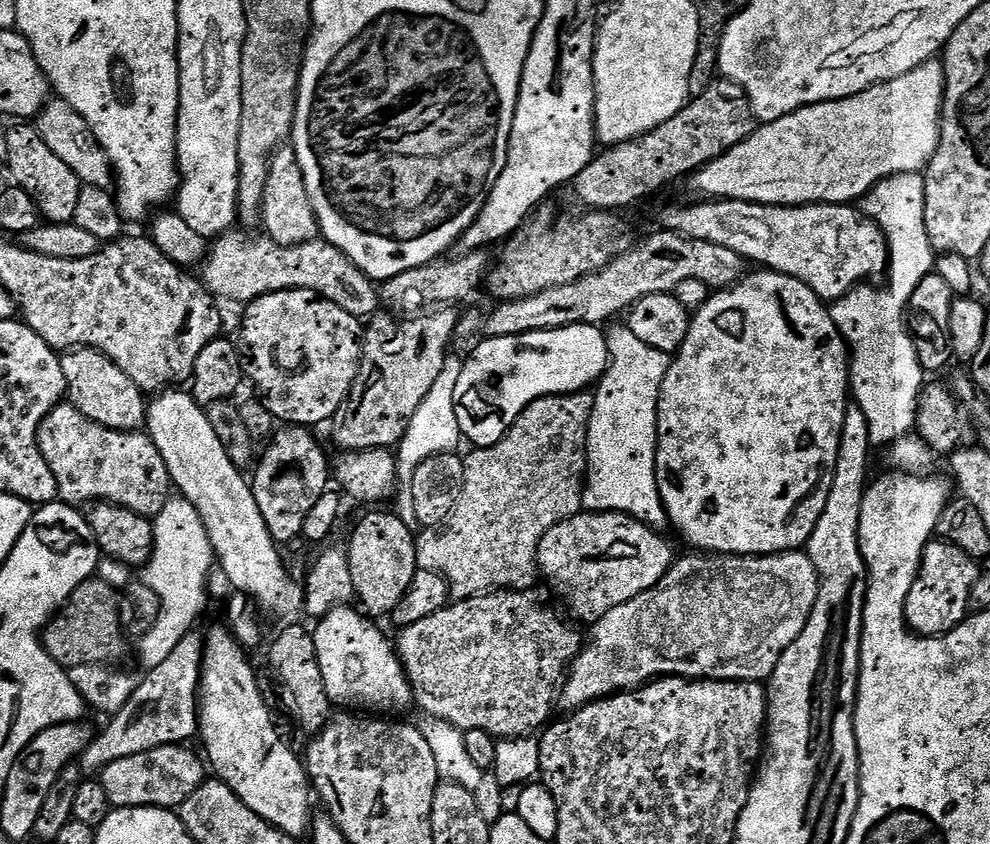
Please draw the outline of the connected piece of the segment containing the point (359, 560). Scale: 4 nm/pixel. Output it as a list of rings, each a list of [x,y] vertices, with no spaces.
[[[380,510],[369,511],[372,512],[369,516],[362,517],[353,526],[352,537],[346,543],[355,603],[360,603],[361,613],[372,618],[387,617],[406,593],[404,560],[400,557],[400,551],[404,548],[408,528],[398,517],[376,511]]]

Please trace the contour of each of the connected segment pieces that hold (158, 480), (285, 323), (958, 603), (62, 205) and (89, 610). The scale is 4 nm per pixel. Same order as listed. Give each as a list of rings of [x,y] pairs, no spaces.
[[[64,402],[53,408],[41,422],[36,430],[36,443],[39,459],[43,460],[56,483],[56,495],[65,504],[117,504],[138,516],[154,518],[162,510],[164,503],[170,499],[168,471],[154,442],[143,431],[118,432],[113,428],[103,428],[88,421],[76,408]]]
[[[282,290],[281,292],[271,292],[265,296],[260,296],[257,300],[253,300],[251,304],[243,309],[244,321],[240,324],[240,344],[238,340],[238,356],[242,361],[242,372],[248,375],[250,383],[256,387],[256,392],[260,395],[260,404],[272,416],[284,420],[288,426],[313,426],[312,424],[320,424],[323,420],[331,421],[336,413],[340,410],[340,405],[344,403],[344,399],[348,397],[348,391],[352,388],[352,382],[356,379],[356,370],[360,362],[360,345],[361,337],[358,335],[358,328],[352,325],[354,320],[353,313],[344,312],[337,308],[328,300],[324,300],[316,292],[310,290]]]
[[[929,542],[920,559],[920,569],[912,585],[907,588],[902,603],[902,616],[913,633],[922,636],[939,636],[952,631],[965,619],[968,607],[968,591],[972,585],[974,569],[963,555],[951,545],[943,542]]]
[[[24,132],[10,133],[4,140],[4,148],[8,151],[8,176],[12,179],[11,183],[27,195],[47,223],[69,223],[76,215],[76,202],[82,187],[70,167],[55,156],[42,140],[31,140]]]
[[[100,578],[87,580],[48,621],[42,632],[42,647],[55,664],[67,670],[87,664],[107,665],[124,652],[122,629],[117,617],[114,595]]]

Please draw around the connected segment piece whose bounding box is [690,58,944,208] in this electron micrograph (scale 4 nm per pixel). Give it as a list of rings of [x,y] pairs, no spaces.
[[[931,59],[927,64],[919,64],[914,70],[902,74],[893,80],[870,86],[850,98],[831,100],[821,104],[811,104],[800,108],[794,114],[786,114],[769,124],[760,124],[757,132],[745,135],[734,147],[728,149],[716,160],[711,160],[703,168],[691,173],[692,188],[697,192],[697,197],[711,198],[714,200],[741,200],[751,204],[773,204],[779,208],[801,208],[804,204],[835,204],[848,206],[856,200],[865,197],[876,184],[892,176],[907,176],[909,173],[923,173],[927,167],[928,159],[936,148],[936,139],[940,136],[940,108],[944,105],[944,67],[937,59]]]

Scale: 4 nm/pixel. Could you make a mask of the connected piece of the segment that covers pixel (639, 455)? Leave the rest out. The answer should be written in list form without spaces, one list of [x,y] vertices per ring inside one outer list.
[[[626,326],[620,328],[609,327],[606,332],[606,339],[608,341],[608,367],[605,368],[603,376],[600,377],[598,383],[595,385],[596,400],[591,401],[590,415],[586,427],[586,460],[588,456],[588,476],[583,477],[582,480],[582,504],[587,511],[590,512],[623,512],[624,515],[633,518],[644,518],[644,515],[651,510],[652,507],[657,507],[658,493],[656,490],[656,437],[650,431],[650,426],[655,425],[656,422],[656,398],[660,394],[660,381],[666,371],[665,361],[654,351],[653,348],[648,348],[645,344],[640,344]]]

